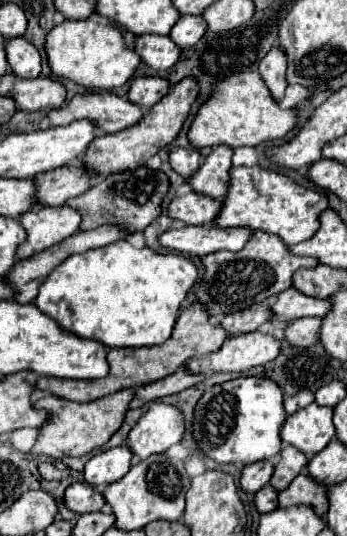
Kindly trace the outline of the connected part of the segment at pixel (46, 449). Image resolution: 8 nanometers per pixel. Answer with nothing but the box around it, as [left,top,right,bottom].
[30,388,134,458]

